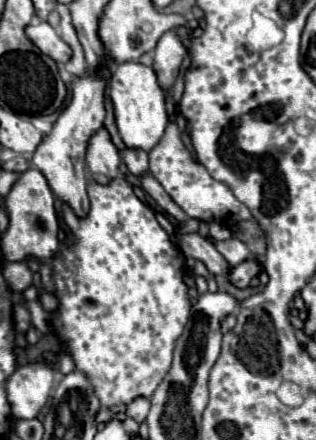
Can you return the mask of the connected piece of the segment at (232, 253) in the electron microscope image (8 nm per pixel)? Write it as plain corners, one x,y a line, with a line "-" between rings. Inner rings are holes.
230,237
230,239
226,239
226,241
216,241
214,245
216,245
216,249
222,253
222,257
224,257
230,265
242,263
242,261
246,261
246,259
250,257
248,247
246,247
240,239

